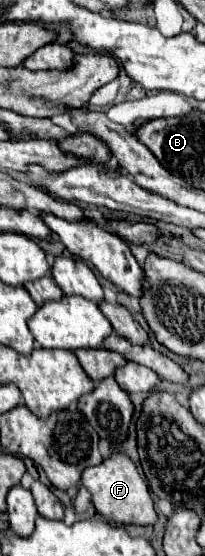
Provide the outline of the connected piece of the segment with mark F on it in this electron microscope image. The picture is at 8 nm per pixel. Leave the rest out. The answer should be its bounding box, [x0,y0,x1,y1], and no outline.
[82,453,158,525]

